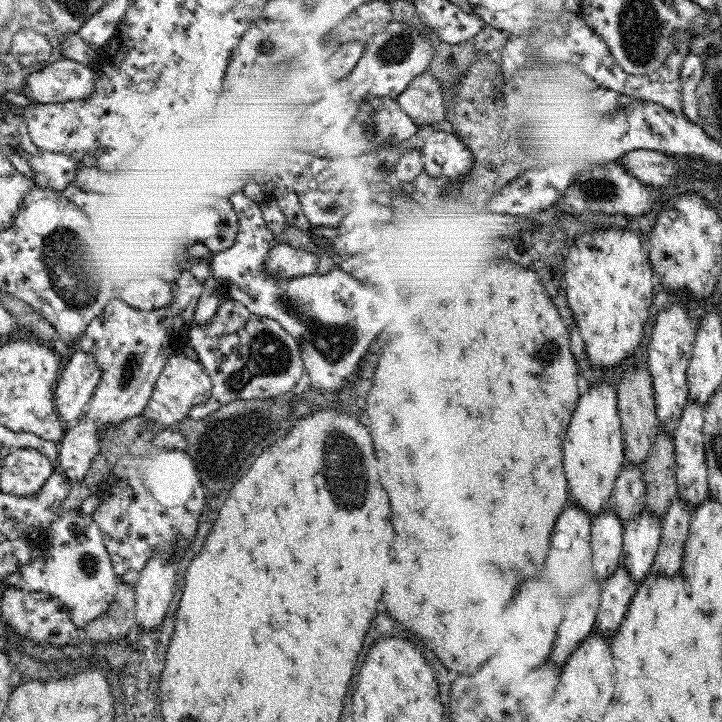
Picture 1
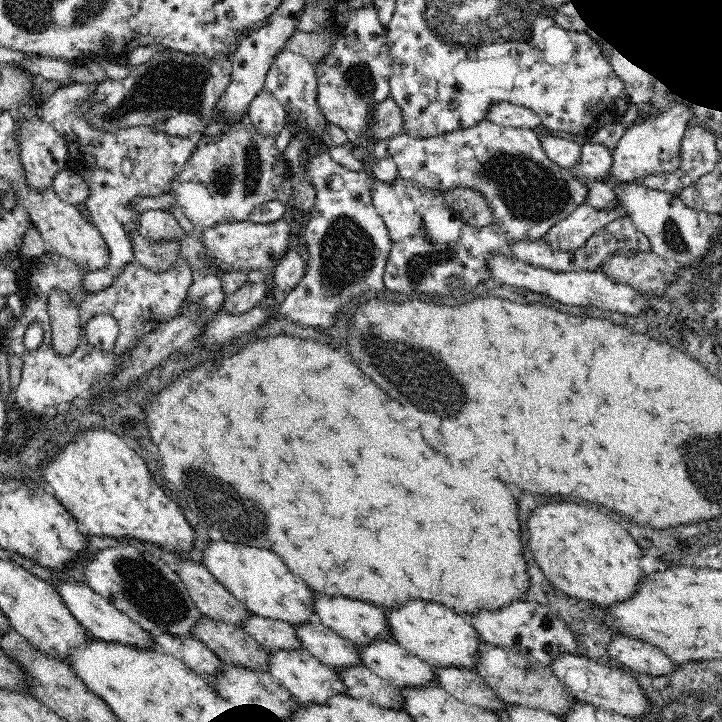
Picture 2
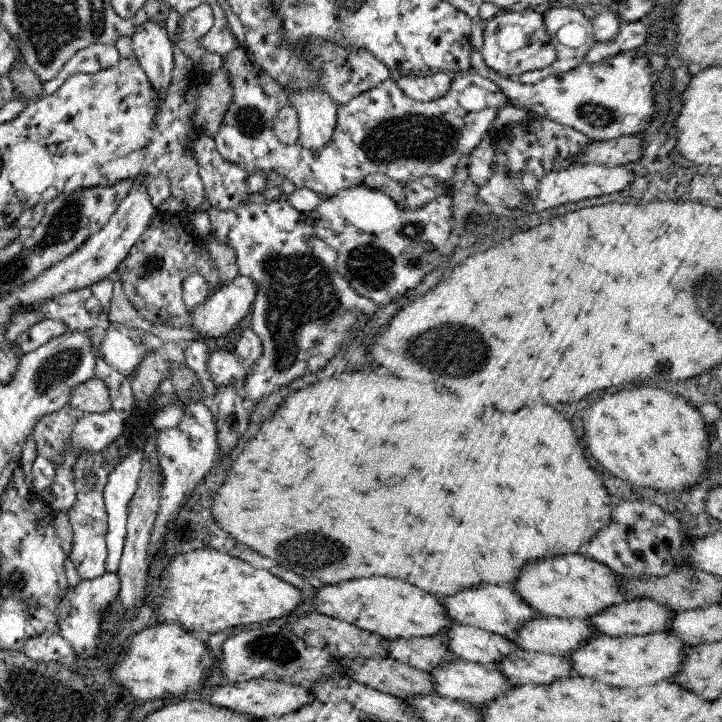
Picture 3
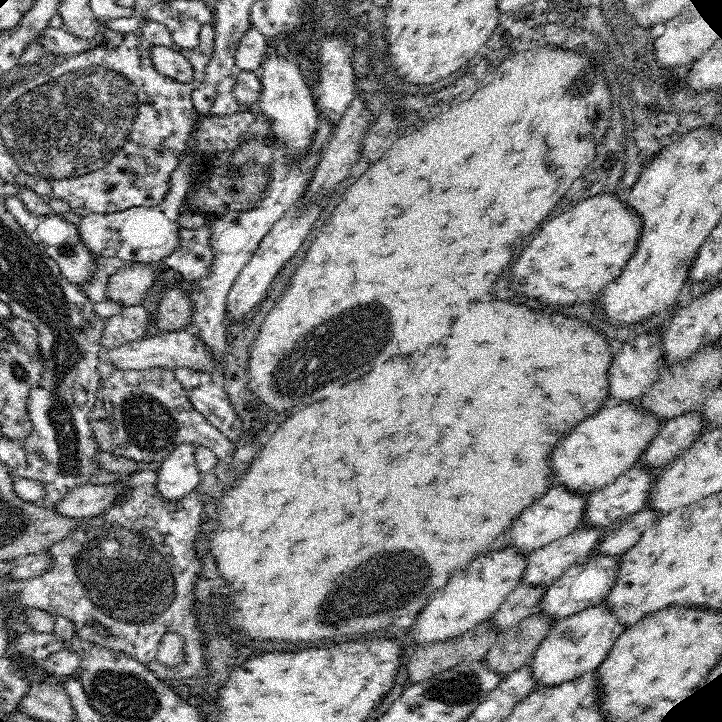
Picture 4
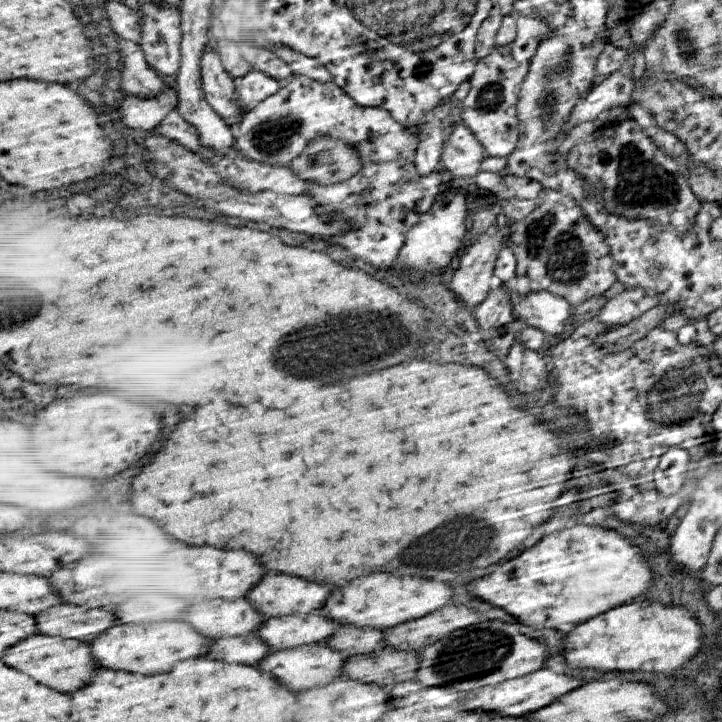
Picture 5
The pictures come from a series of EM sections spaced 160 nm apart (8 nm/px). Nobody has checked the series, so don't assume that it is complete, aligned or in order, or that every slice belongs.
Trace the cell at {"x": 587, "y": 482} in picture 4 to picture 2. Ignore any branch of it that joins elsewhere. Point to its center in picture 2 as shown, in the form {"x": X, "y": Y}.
{"x": 440, "y": 638}

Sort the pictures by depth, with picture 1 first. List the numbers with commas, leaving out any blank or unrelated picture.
1, 3, 2, 5, 4

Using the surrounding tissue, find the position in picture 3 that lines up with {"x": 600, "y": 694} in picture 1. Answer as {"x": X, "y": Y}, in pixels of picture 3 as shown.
{"x": 657, "y": 675}

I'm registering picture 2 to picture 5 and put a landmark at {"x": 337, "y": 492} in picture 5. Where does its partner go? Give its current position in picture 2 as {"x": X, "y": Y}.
{"x": 326, "y": 490}

